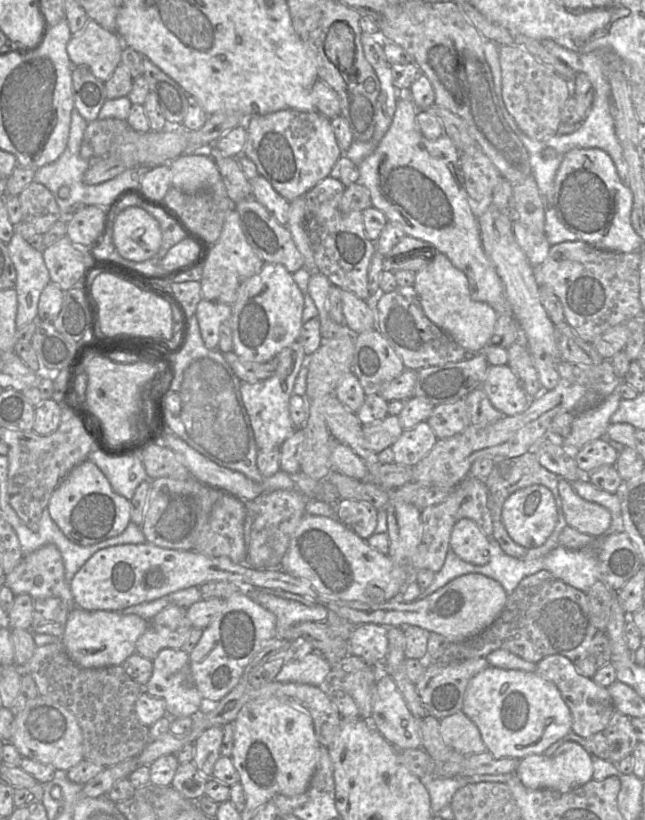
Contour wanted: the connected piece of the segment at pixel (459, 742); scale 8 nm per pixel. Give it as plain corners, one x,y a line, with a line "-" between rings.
463,712
440,719
439,728
444,742
462,755
487,752
478,727

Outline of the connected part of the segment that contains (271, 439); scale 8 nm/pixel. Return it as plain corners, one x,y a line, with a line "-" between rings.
295,341
284,348
277,357
279,365
272,377
257,383
242,383
240,386
241,397
259,450
280,447
297,430
290,418
289,401
299,371
308,356
301,343

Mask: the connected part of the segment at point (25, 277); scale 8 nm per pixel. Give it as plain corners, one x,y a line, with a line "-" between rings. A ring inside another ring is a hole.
14,234
7,242
7,247
16,270
14,289
19,307
36,320
40,295
51,282
42,249
32,247
18,234

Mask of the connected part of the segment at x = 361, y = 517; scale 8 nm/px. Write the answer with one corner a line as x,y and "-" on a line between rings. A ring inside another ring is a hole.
340,499
334,511
335,518
365,540
376,533
378,514
372,504
354,499

